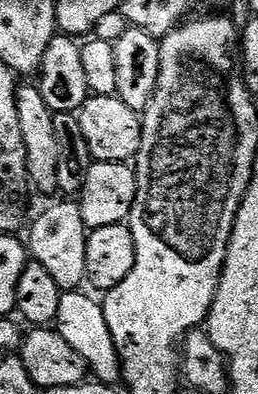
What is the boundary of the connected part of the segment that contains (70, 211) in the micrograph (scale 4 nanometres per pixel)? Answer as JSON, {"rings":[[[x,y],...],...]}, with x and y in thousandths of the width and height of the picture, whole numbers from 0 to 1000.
{"rings":[[[236,508],[190,523],[109,576],[105,635],[124,662],[167,670],[167,680],[229,721],[236,739],[295,736],[333,713],[337,690],[337,576],[310,520],[283,508]]]}

